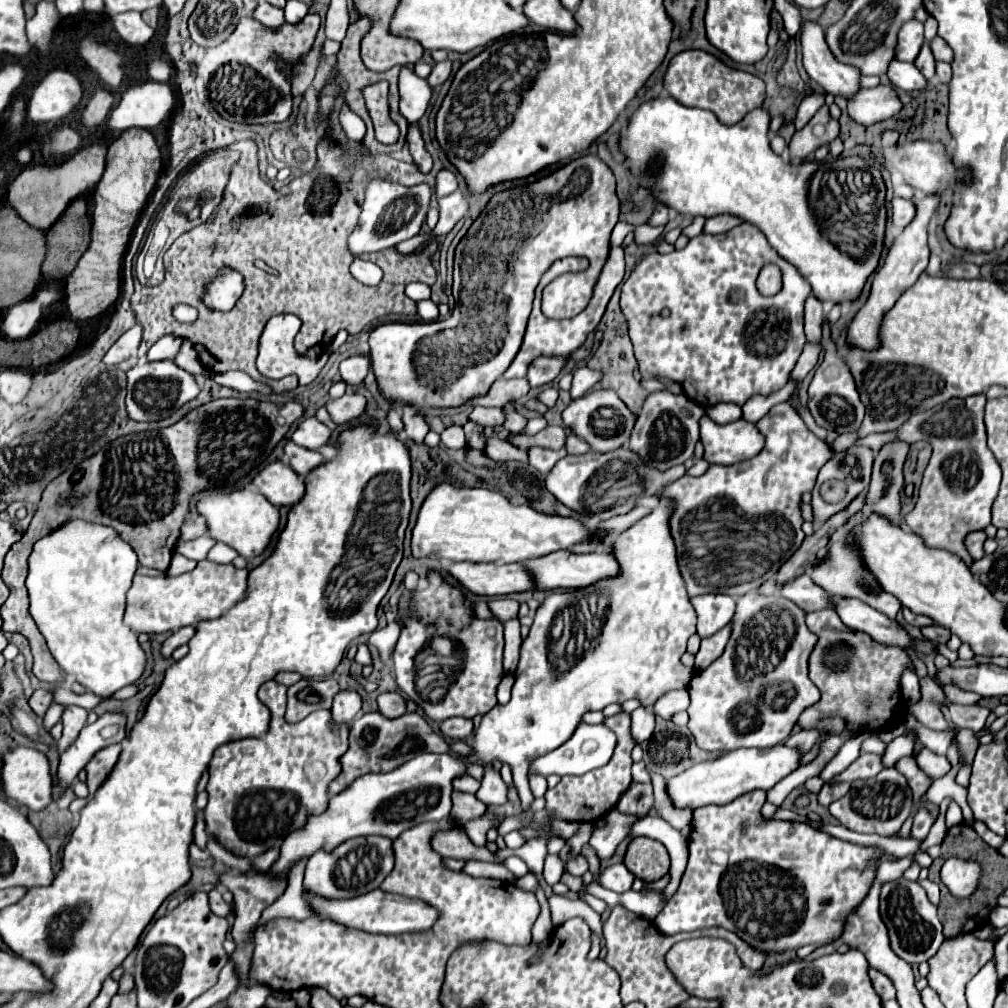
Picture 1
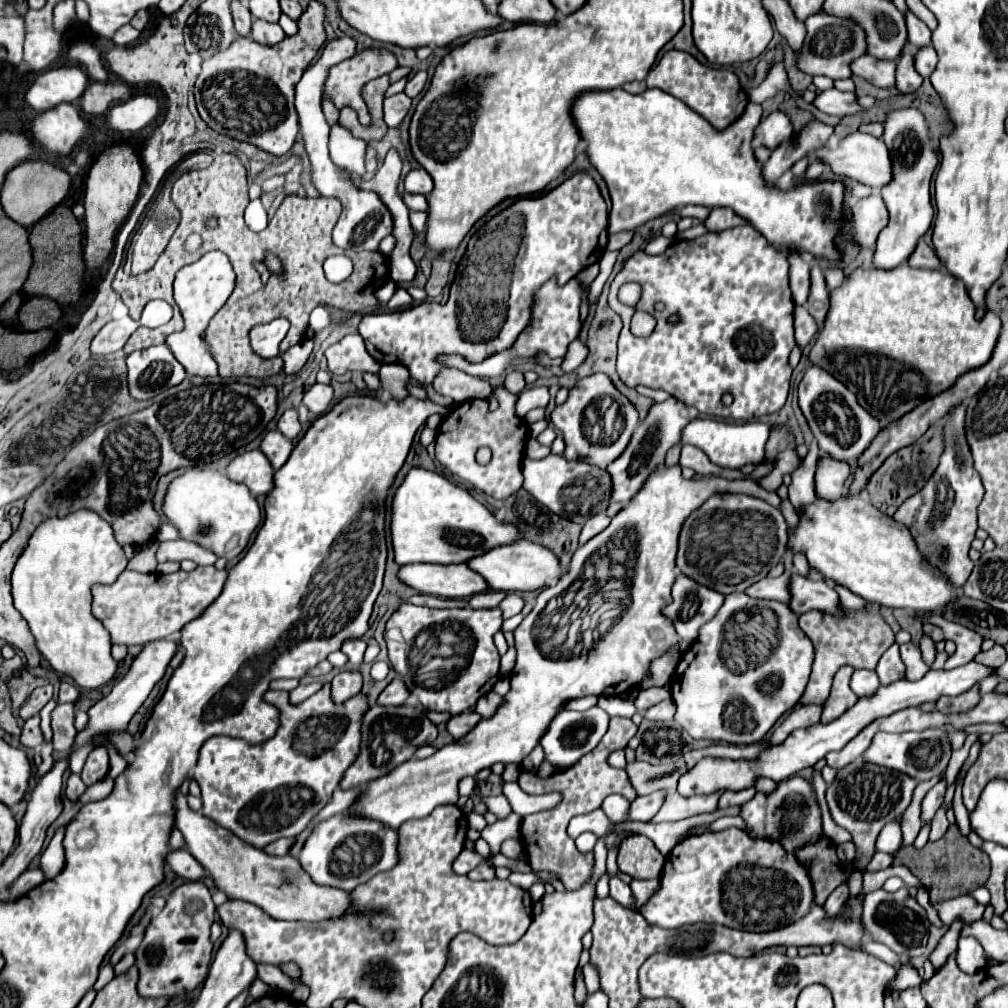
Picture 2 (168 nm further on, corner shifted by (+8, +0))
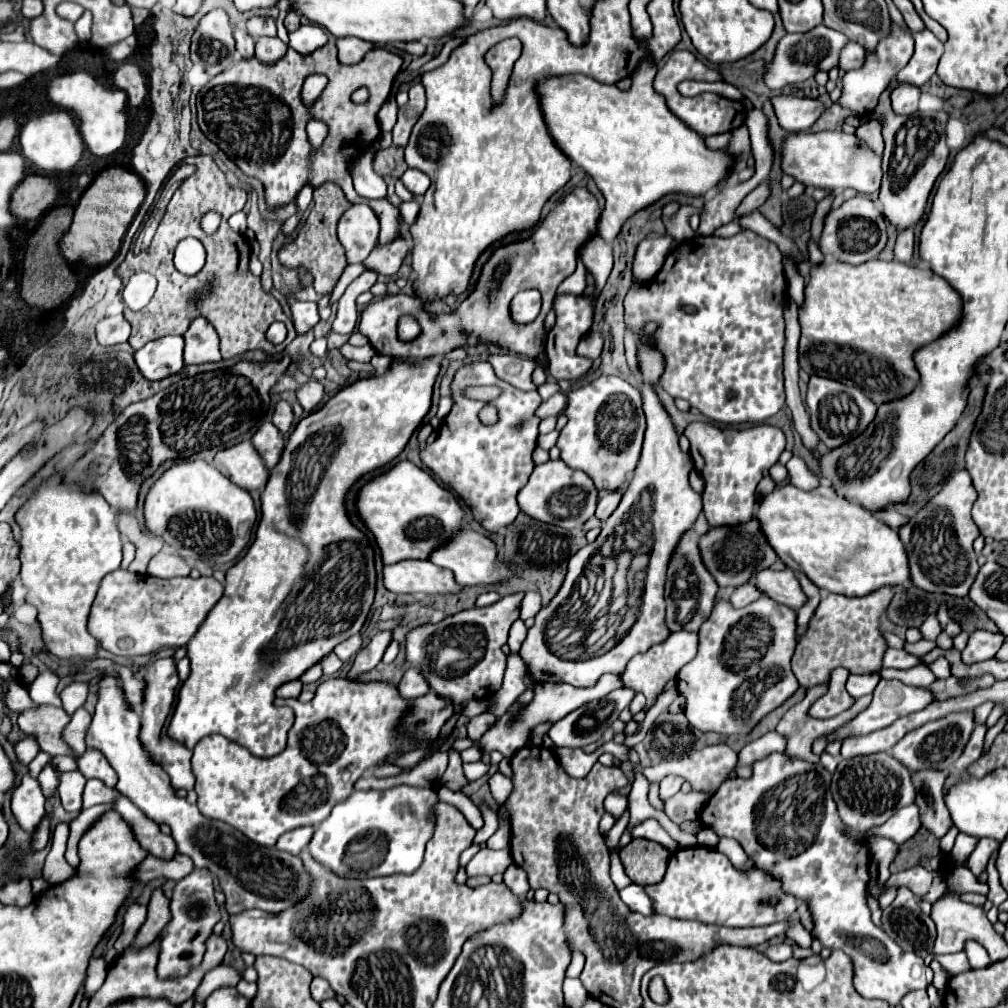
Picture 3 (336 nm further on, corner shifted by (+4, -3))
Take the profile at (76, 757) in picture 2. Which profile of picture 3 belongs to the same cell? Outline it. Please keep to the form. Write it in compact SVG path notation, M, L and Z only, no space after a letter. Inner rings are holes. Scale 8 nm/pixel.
M104 675L98 683L98 703L88 729L86 745L100 749L114 771L118 773L118 791L126 795L136 807L140 807L146 817L156 823L168 823L172 827L172 837L178 845L178 853L188 855L194 867L206 867L216 873L220 886L224 889L225 908L230 915L250 909L260 909L267 913L280 913L304 897L310 887L308 873L300 865L300 859L278 851L276 847L260 847L244 837L240 831L232 829L228 823L202 817L196 805L174 795L168 775L148 759L144 747L140 747L140 717L126 703L120 679L116 675ZM262 889L268 889L264 897Z

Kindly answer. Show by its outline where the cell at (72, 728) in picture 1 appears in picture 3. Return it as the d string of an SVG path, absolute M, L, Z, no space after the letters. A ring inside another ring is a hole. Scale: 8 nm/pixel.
M80 707L74 715L72 715L72 719L70 719L70 723L68 723L68 727L64 729L64 739L70 743L70 747L74 749L74 753L80 757L82 753L84 753L84 749L86 749L86 731L88 731L88 727L90 727L90 721L92 721L92 717L90 717L90 713L84 709L84 707Z

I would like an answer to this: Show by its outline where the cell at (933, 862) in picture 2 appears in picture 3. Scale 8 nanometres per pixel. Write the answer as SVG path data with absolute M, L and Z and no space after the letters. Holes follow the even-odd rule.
M924 827L898 847L896 857L890 863L890 873L898 873L918 865L920 857L944 857L938 849L938 839L932 837L932 833L928 833Z

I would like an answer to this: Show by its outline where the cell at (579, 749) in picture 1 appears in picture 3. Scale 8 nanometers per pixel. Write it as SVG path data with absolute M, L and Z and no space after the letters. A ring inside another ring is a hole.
M614 689L598 703L590 701L588 705L582 705L580 709L574 709L572 713L556 721L550 727L548 737L554 741L556 747L582 747L586 743L598 741L604 729L614 719L618 719L622 709L630 705L634 695L634 689Z

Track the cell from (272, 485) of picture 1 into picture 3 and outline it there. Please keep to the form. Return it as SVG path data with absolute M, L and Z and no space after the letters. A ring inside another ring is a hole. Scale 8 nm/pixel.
M242 441L228 449L220 449L214 457L214 467L238 487L252 491L262 489L268 481L268 469L252 449L250 441Z

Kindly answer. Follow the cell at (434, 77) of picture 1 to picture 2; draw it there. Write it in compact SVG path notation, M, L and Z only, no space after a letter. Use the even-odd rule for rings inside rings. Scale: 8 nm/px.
M416 72L410 80L408 80L408 84L406 84L406 94L410 96L410 98L414 98L414 96L418 96L422 90L424 90L424 86L426 86L426 80L428 80L428 72Z

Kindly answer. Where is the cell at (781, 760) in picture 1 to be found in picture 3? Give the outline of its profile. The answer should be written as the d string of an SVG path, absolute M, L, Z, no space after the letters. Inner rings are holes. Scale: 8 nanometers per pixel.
M880 679L870 707L860 713L856 721L840 727L834 735L828 735L828 741L834 737L844 739L846 735L864 735L888 727L898 717L914 713L916 709L924 709L928 701L932 701L932 693L928 693L924 687L908 687L898 679Z

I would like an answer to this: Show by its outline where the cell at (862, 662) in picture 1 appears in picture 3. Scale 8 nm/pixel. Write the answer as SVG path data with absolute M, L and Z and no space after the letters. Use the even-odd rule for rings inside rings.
M880 587L864 597L844 597L836 593L828 593L812 621L808 633L796 645L796 653L792 657L792 671L798 683L804 689L810 689L818 683L828 683L830 671L836 667L846 667L850 673L874 673L882 667L882 655L886 651L886 641L878 629L878 617L886 611L890 599L894 595L894 587Z

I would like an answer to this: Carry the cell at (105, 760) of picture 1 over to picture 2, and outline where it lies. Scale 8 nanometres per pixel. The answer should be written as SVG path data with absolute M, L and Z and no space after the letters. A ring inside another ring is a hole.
M94 748L90 754L88 754L88 760L84 764L84 770L82 770L82 780L86 786L92 786L94 782L102 780L108 772L108 752L106 748Z

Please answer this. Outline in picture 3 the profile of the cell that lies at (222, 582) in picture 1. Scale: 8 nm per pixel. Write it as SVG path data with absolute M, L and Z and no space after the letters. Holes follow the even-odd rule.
M116 569L100 581L88 615L88 631L104 651L118 657L152 655L162 647L184 647L222 597L222 589L222 583L214 577L156 579Z

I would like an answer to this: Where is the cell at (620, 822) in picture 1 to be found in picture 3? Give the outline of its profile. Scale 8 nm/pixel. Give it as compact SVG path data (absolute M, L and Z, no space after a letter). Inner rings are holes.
M666 775L662 781L660 781L660 799L668 799L672 797L674 793L680 791L684 779L678 777L678 775Z

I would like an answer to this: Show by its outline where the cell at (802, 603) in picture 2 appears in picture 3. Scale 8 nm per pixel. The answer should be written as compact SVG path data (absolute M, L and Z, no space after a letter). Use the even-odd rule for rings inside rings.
M762 569L756 571L752 577L756 589L760 589L764 595L772 597L774 601L788 605L788 607L802 607L806 603L806 595L800 589L798 579L794 577L792 569L784 571L772 571L772 569Z

